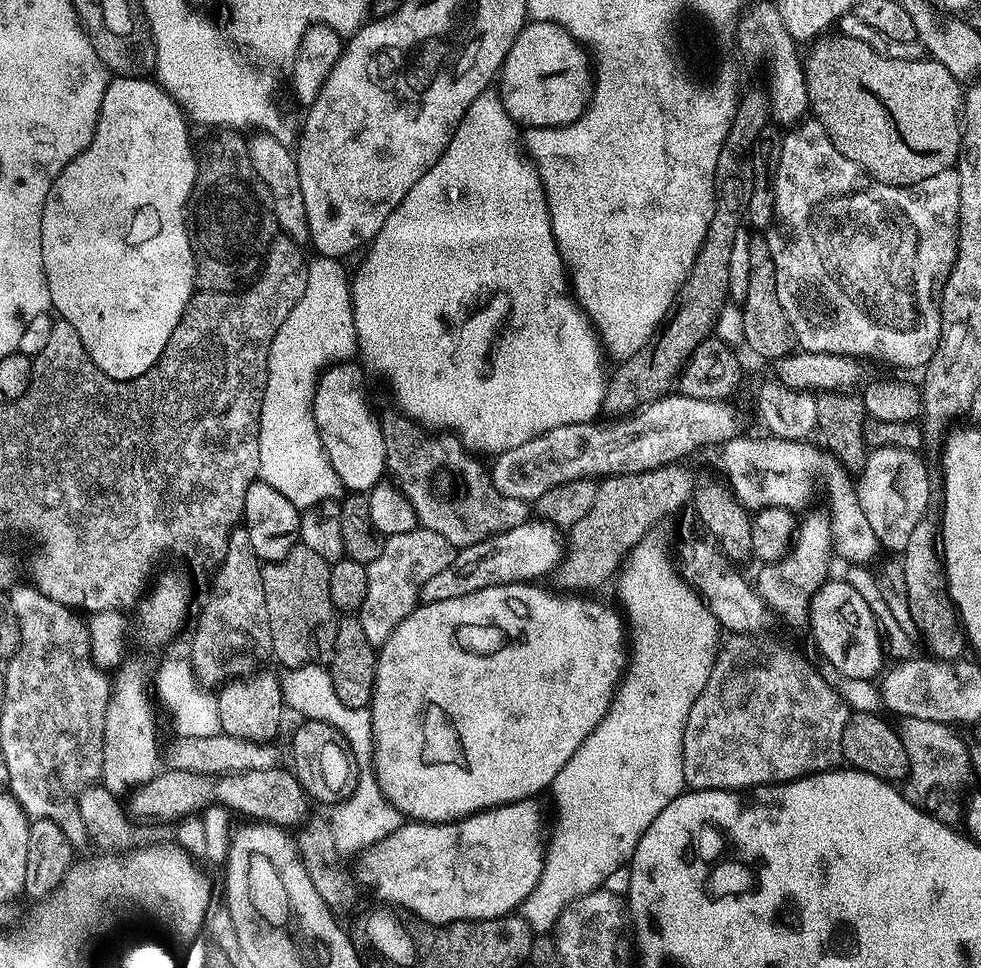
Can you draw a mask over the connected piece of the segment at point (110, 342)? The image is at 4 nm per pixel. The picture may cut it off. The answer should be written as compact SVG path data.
M116 76L109 79L106 94L102 94L102 106L98 114L92 140L69 164L60 171L58 178L50 186L50 194L42 210L42 266L46 274L46 286L50 290L50 308L59 319L70 322L78 330L80 345L86 354L111 380L137 380L158 362L174 326L182 318L196 288L196 263L192 253L190 235L190 201L196 185L198 156L192 153L192 140L188 137L189 121L175 96L161 87L155 79L144 76Z

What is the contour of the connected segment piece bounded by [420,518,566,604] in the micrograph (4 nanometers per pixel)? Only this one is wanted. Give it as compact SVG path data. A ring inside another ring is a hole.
M530 518L514 530L487 536L484 540L459 549L453 555L452 564L439 574L433 574L420 591L420 604L447 602L449 598L463 598L474 590L486 590L490 586L536 582L547 574L555 573L566 555L566 536L555 524Z

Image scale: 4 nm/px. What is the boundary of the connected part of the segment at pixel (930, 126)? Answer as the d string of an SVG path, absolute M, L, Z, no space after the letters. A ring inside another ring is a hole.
M833 35L833 40L824 38L815 45L809 56L806 56L804 79L808 81L808 107L814 119L826 130L830 142L846 159L854 162L867 176L880 184L889 184L895 188L908 188L911 184L926 182L926 178L934 178L934 174L942 174L947 168L953 167L962 155L962 84L961 81L946 70L937 60L925 58L922 60L891 60L883 52L875 52L868 45L850 38L849 36Z

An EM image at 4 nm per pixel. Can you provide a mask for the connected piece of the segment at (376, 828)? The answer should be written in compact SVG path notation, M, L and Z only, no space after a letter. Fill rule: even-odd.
M319 663L307 664L304 668L294 668L283 673L280 689L284 691L284 703L292 708L304 720L321 720L346 738L356 762L356 788L351 796L331 809L330 823L334 834L334 846L338 846L340 855L351 858L363 848L372 850L398 830L402 823L400 812L391 804L379 786L376 770L373 767L372 749L372 713L368 708L346 706L338 694L334 694L334 682L331 671L320 669Z

